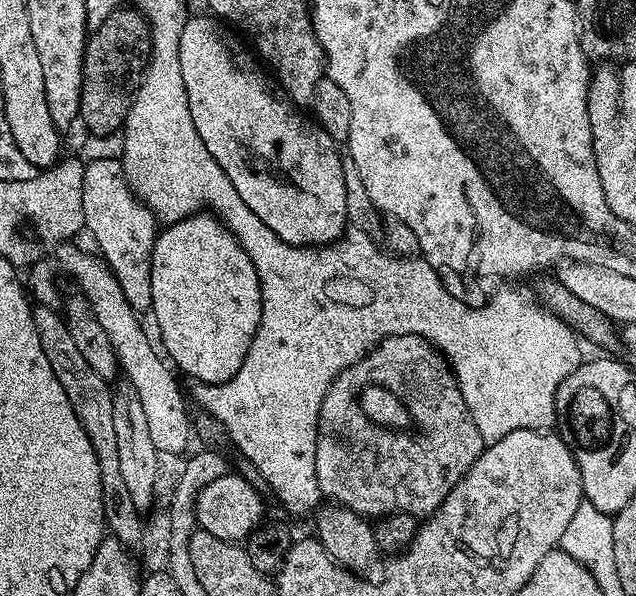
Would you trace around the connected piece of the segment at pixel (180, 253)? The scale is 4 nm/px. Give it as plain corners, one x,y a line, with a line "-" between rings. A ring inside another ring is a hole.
210,214
186,216
163,227
157,233
151,250
151,282
152,315
166,347
165,355
172,364
174,359
173,367
179,373
187,372
194,382
220,384
232,379
252,346
262,313
262,291
256,266
237,238
221,220

